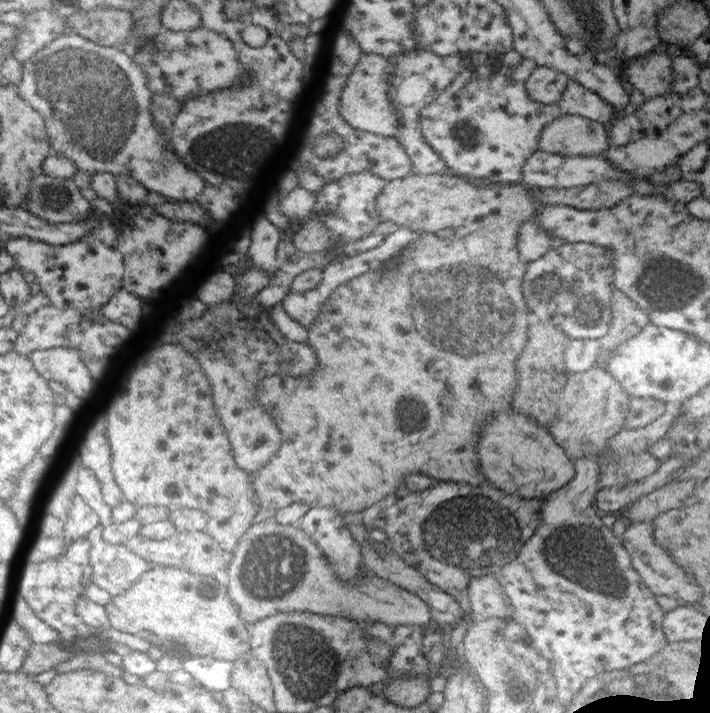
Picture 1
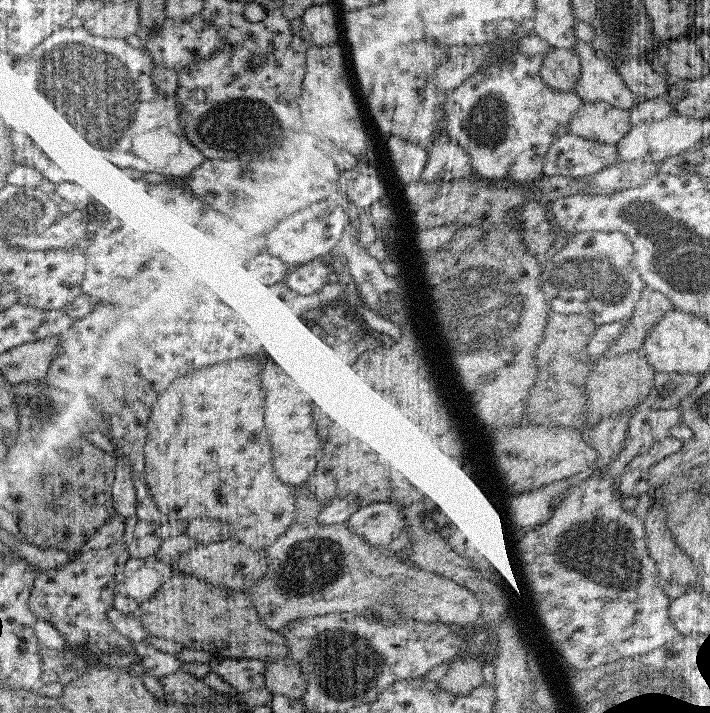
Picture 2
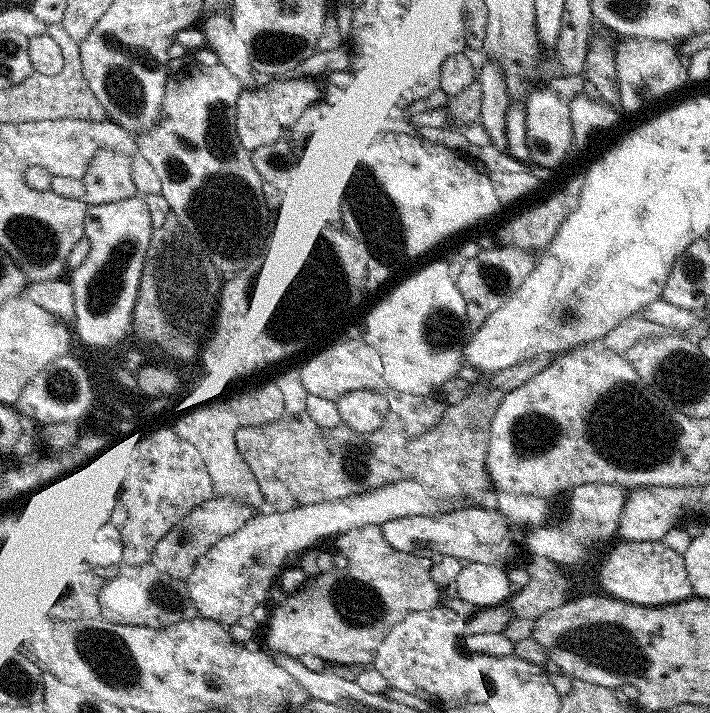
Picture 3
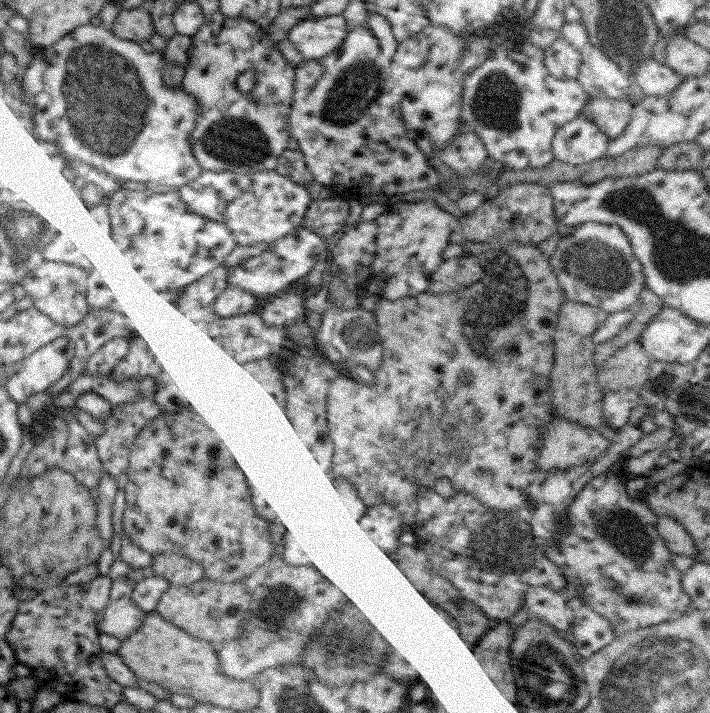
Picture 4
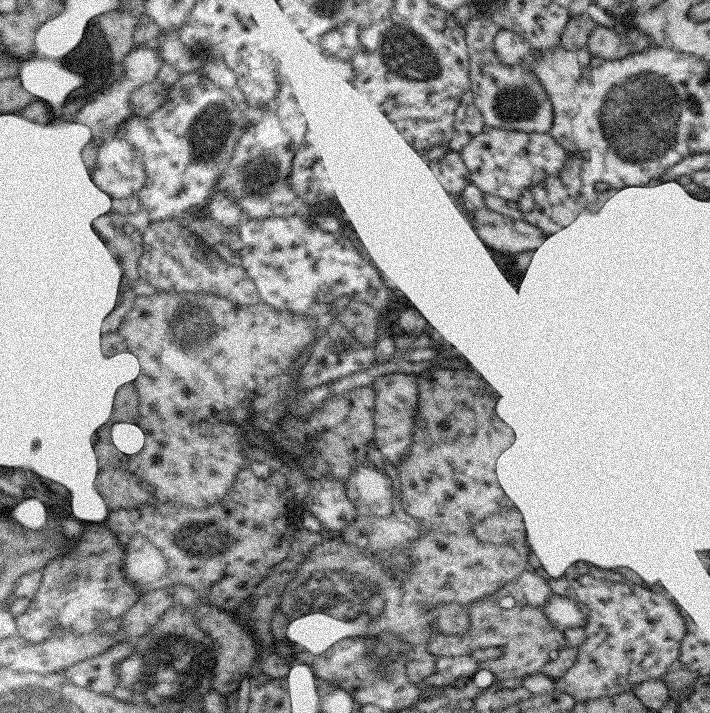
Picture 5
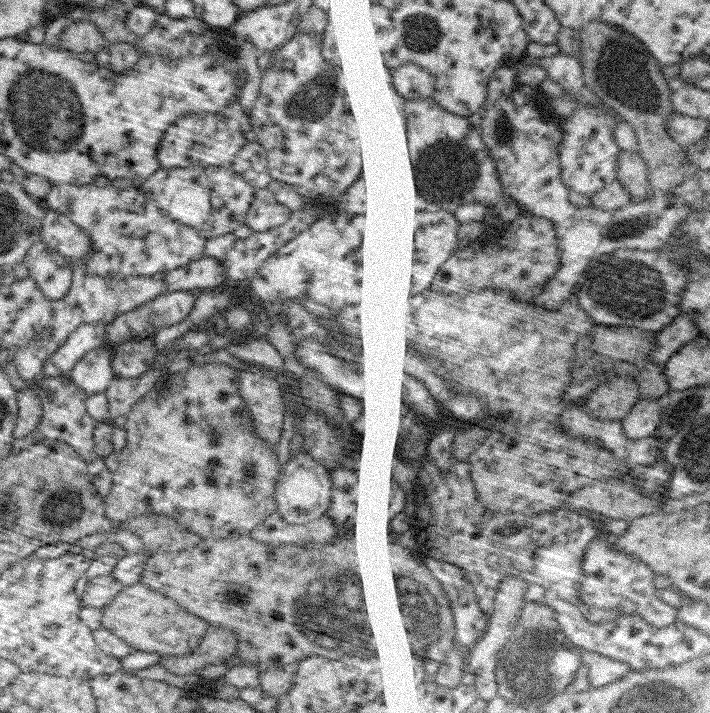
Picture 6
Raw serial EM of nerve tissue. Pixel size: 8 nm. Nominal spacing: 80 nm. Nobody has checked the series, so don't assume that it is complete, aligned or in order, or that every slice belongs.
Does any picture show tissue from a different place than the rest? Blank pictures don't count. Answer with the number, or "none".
3

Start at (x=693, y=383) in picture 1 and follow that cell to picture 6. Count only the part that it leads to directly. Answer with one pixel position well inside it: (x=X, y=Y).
(x=697, y=364)

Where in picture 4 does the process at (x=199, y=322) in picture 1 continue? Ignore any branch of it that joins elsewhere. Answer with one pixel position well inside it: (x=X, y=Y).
(x=306, y=375)

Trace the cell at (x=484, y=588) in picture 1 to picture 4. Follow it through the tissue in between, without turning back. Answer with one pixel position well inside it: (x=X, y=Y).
(x=542, y=605)

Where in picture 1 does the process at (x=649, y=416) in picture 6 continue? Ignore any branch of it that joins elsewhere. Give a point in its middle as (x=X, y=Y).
(x=573, y=587)

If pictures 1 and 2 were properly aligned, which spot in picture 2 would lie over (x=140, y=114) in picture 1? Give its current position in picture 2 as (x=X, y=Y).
(x=139, y=98)

